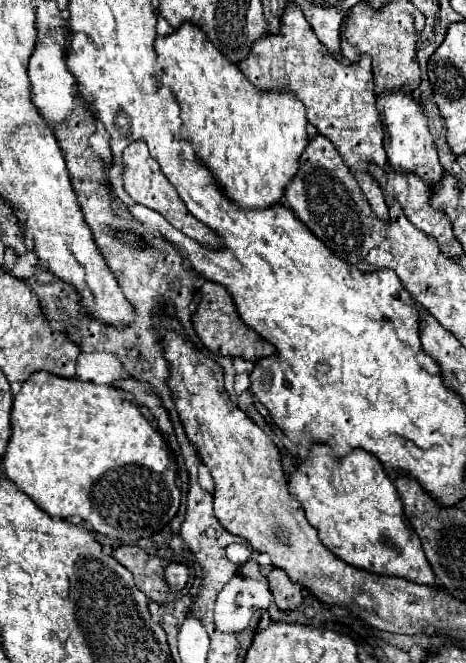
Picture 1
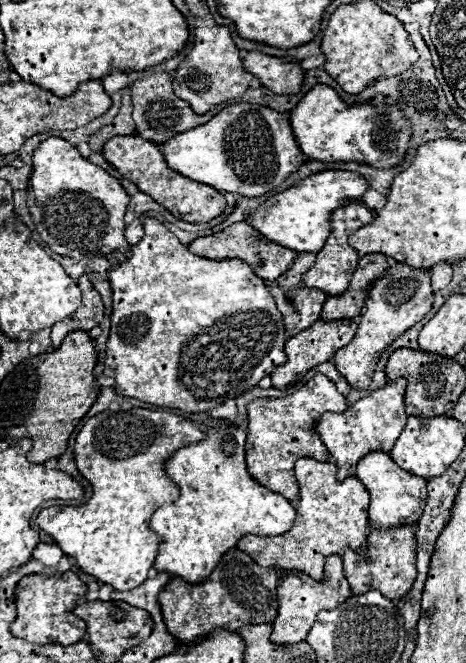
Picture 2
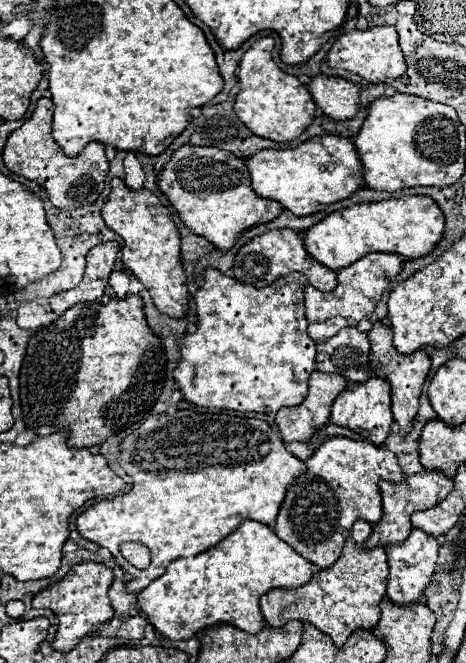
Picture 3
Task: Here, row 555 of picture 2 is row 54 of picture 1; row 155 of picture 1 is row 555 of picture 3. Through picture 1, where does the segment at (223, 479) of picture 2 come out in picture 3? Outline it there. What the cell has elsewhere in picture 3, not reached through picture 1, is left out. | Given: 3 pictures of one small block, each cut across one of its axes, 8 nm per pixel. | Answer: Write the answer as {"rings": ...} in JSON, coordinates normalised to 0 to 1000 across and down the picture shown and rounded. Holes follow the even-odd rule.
{"rings":[[[519,784],[511,790],[511,796],[494,808],[485,808],[472,821],[464,821],[459,827],[451,827],[425,839],[373,845],[348,869],[326,875],[296,896],[296,914],[318,929],[318,938],[343,956],[352,956],[356,962],[369,962],[369,965],[399,965],[399,962],[416,959],[421,953],[429,953],[455,941],[468,941],[468,938],[489,938],[532,956],[549,956],[567,947],[558,914],[554,914],[558,899],[584,887],[639,887],[644,881],[661,881],[661,875],[674,866],[670,854],[674,854],[670,848],[648,842],[627,824],[618,824],[609,814],[601,814],[579,793],[571,793],[562,787],[545,787],[545,784]]]}

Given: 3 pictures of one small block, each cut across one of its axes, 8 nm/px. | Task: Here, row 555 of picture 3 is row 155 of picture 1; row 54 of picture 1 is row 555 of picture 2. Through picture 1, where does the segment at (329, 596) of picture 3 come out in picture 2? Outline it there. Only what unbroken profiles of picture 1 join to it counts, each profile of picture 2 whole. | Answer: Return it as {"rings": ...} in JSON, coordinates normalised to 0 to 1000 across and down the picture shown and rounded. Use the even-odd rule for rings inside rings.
{"rings":[[[670,691],[639,694],[631,715],[635,715],[639,730],[644,730],[644,757],[635,766],[635,784],[631,784],[627,799],[605,805],[605,808],[541,808],[536,805],[511,817],[511,827],[519,833],[528,833],[558,854],[575,854],[575,857],[597,854],[601,860],[639,860],[639,863],[661,866],[674,875],[695,872],[695,851],[700,851],[704,839],[738,836],[738,827],[755,827],[760,833],[781,833],[781,821],[790,811],[785,799],[790,799],[794,748],[768,721],[742,721],[738,727],[725,727],[721,709],[725,706],[708,697],[682,697]]]}

